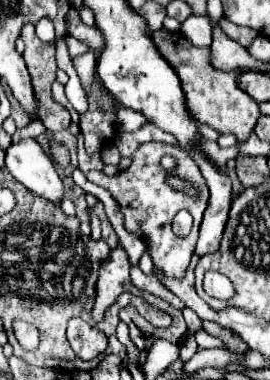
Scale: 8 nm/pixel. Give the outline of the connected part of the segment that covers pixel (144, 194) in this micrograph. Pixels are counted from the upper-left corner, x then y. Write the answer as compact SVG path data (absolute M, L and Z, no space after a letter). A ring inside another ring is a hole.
M149 142L149 144L143 144L139 146L139 150L133 154L133 164L125 170L125 172L119 172L115 176L107 176L103 172L97 172L97 170L91 170L85 174L89 182L93 184L99 184L103 188L107 188L111 192L111 196L119 202L121 206L121 212L125 214L125 228L129 232L135 232L139 234L145 242L151 244L151 258L153 258L153 264L159 268L159 270L165 270L165 274L169 276L175 276L179 278L181 274L185 274L187 266L189 266L189 260L193 256L193 250L195 250L195 244L197 244L197 238L199 238L199 224L203 220L203 212L207 208L207 200L209 200L209 188L207 188L207 182L203 182L203 174L199 170L199 166L195 164L195 160L185 154L183 150L171 146L171 144L157 144L157 142ZM163 156L173 156L177 160L177 166L175 166L175 174L193 182L197 188L199 188L199 198L197 200L191 200L187 198L185 194L169 188L169 184L165 182L169 172L161 168L161 158ZM179 210L189 210L193 214L193 230L189 236L185 238L179 238L173 234L171 230L171 222L173 222L173 216L179 212Z

